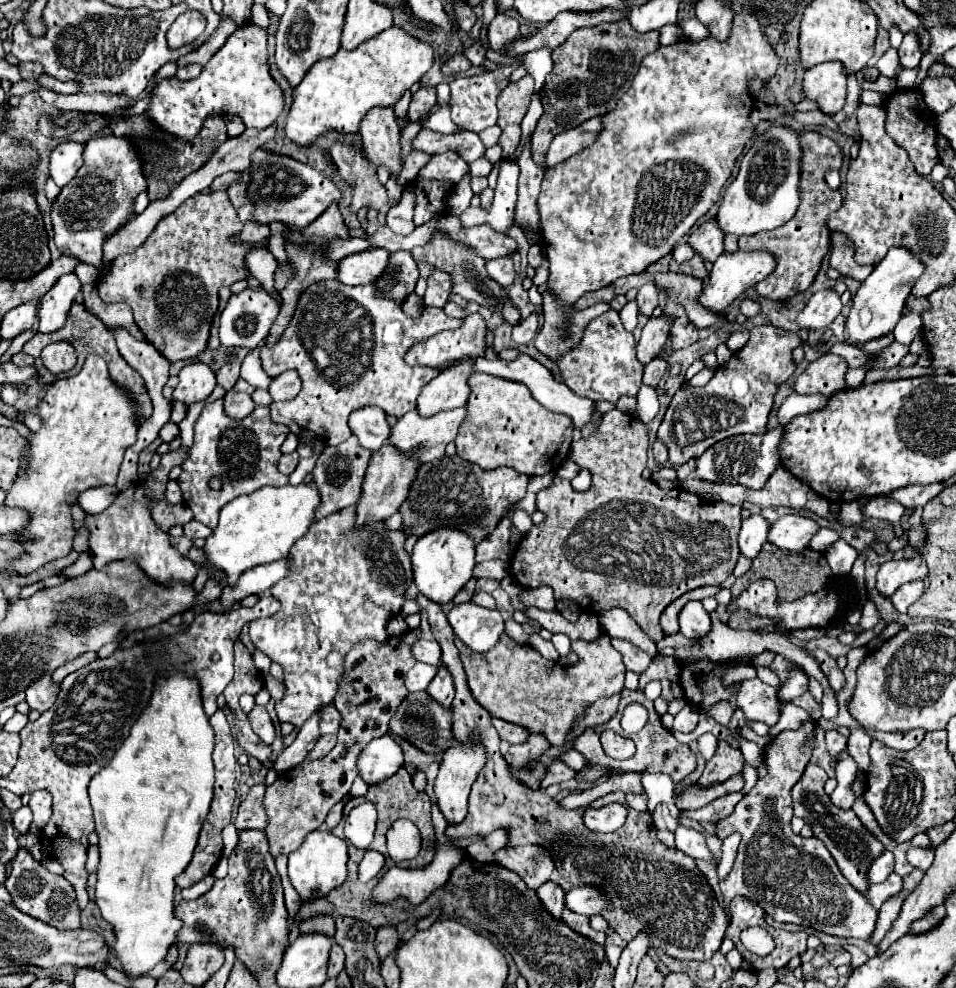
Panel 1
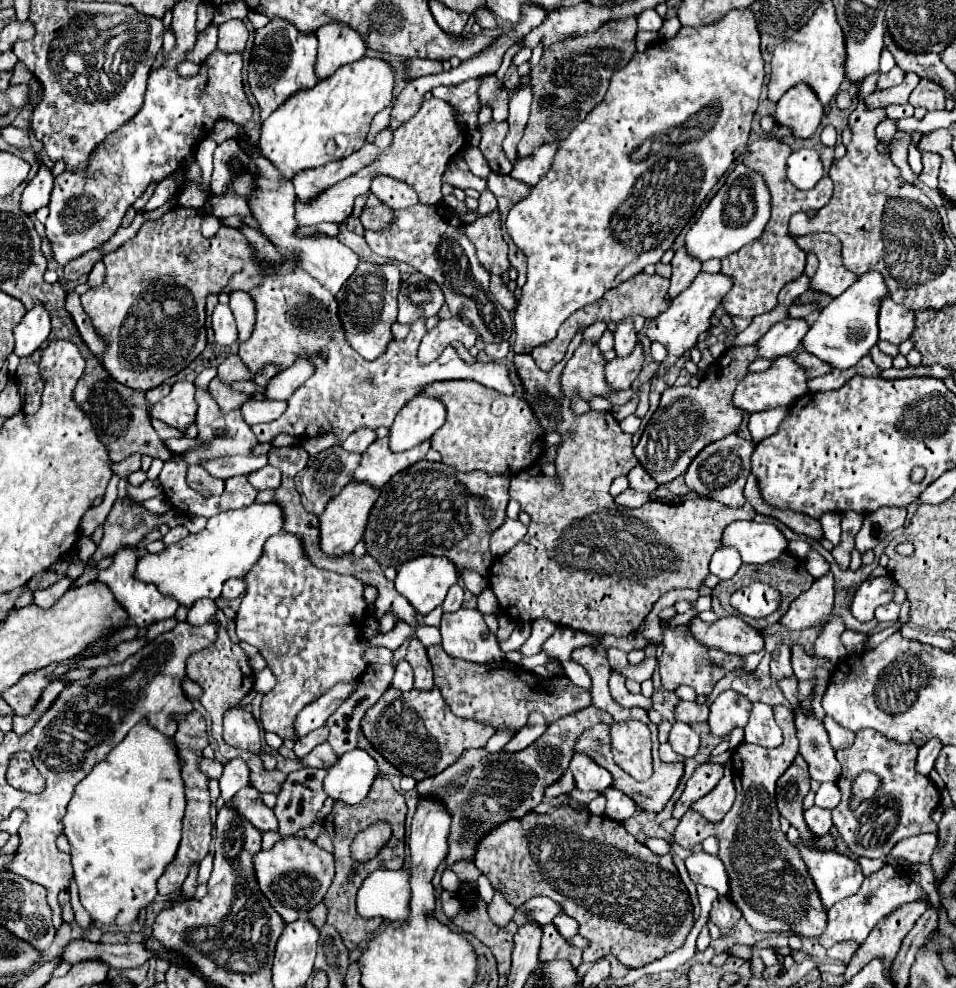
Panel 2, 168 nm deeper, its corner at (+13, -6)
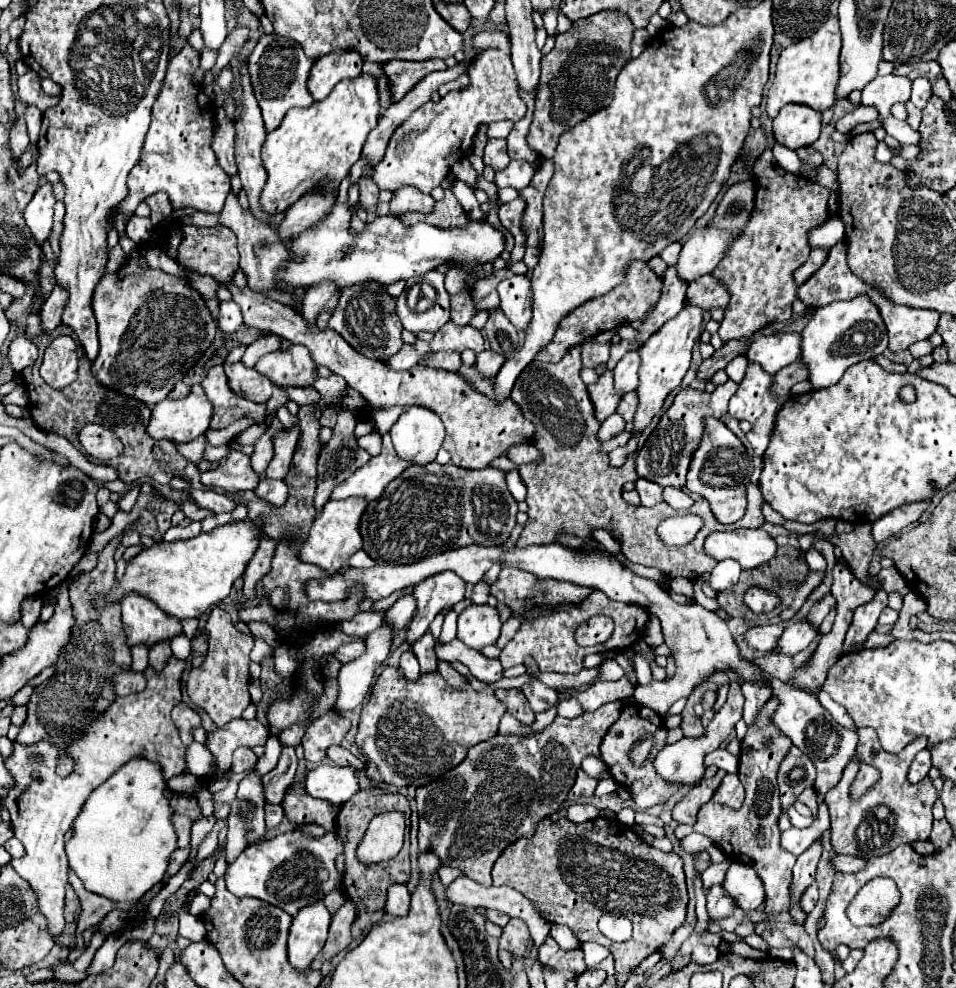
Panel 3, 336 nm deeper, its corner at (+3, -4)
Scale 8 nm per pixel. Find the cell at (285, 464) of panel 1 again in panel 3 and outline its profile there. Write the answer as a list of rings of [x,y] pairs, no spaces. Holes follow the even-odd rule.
[[[264,478],[260,480],[260,484],[256,486],[254,494],[258,498],[264,498],[268,500],[270,504],[274,506],[282,506],[286,502],[286,496],[288,496],[288,488],[282,480],[270,480],[270,478]]]

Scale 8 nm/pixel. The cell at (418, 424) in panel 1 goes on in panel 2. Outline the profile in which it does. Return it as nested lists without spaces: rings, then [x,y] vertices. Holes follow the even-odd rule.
[[[378,438],[362,454],[362,464],[352,474],[352,480],[360,484],[370,484],[372,488],[382,488],[396,472],[412,466],[418,460],[424,460],[428,448],[430,442],[424,442],[408,452],[394,454],[388,448],[388,438]]]

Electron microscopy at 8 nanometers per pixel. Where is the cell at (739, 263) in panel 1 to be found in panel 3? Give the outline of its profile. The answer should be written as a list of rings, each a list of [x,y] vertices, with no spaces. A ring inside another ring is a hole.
[[[686,302],[684,310],[678,312],[678,316],[674,316],[670,322],[666,322],[666,326],[662,326],[658,332],[654,332],[646,344],[640,348],[640,358],[642,358],[642,366],[640,366],[640,386],[636,388],[640,404],[634,416],[634,430],[632,432],[640,432],[644,430],[650,420],[654,418],[654,414],[662,408],[664,398],[680,386],[686,370],[690,368],[690,360],[692,360],[692,348],[700,338],[704,326],[704,310],[700,306],[694,306],[692,302]]]

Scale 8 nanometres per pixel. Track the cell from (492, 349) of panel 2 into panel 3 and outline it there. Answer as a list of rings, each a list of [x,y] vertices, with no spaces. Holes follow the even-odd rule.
[[[484,350],[484,352],[480,352],[480,354],[476,356],[476,366],[478,366],[478,370],[480,370],[486,378],[492,378],[492,376],[500,370],[500,366],[504,364],[504,360],[506,360],[506,358],[502,358],[502,354],[494,354],[492,350]]]

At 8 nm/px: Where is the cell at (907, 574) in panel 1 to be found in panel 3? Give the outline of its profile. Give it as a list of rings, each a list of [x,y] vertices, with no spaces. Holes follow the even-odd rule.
[[[878,590],[870,602],[866,602],[866,604],[858,606],[858,610],[854,610],[854,620],[852,620],[848,634],[846,634],[846,640],[844,640],[844,652],[846,654],[858,652],[864,646],[868,634],[878,624],[880,612],[886,606],[888,606],[888,594],[884,590]]]

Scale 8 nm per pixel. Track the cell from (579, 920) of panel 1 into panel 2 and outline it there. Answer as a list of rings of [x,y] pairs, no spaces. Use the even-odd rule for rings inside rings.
[[[548,924],[542,928],[542,944],[540,944],[540,962],[548,960],[568,960],[574,968],[582,962],[582,950],[568,946],[568,942],[558,934],[556,926]]]

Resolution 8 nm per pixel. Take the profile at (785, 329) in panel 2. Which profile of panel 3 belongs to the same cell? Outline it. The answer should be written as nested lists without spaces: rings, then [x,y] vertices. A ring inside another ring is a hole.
[[[776,332],[772,336],[760,336],[750,344],[746,358],[760,364],[766,372],[776,374],[800,358],[800,338],[800,332]]]

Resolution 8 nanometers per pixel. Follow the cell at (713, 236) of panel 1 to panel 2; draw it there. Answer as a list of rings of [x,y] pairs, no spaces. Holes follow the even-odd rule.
[[[684,248],[676,250],[674,258],[672,258],[672,276],[670,276],[670,288],[668,288],[668,300],[676,298],[682,290],[686,290],[692,280],[698,276],[700,272],[700,266],[702,264],[696,264],[696,260],[692,260]]]

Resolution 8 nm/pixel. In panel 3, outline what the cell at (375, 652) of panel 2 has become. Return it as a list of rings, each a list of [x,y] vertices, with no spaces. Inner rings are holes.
[[[352,642],[352,644],[340,646],[334,656],[336,656],[342,664],[346,664],[346,662],[350,662],[350,660],[362,656],[364,652],[366,652],[366,644],[364,644],[364,642]]]

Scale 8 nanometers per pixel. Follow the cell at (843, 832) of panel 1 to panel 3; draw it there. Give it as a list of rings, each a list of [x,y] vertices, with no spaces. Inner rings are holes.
[[[792,746],[778,770],[778,788],[780,788],[782,808],[792,808],[798,796],[806,788],[812,788],[814,778],[816,778],[816,768],[812,760],[802,750]]]

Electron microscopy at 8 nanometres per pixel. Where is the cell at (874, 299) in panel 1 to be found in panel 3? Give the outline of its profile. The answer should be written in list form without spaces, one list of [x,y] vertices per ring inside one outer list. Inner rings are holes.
[[[866,294],[818,308],[802,330],[802,360],[810,370],[808,380],[814,388],[828,388],[836,384],[848,366],[854,366],[862,360],[872,360],[874,356],[882,354],[886,346],[888,336],[884,320],[876,304]]]

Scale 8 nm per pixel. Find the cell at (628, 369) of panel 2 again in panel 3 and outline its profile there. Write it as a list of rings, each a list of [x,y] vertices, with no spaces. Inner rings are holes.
[[[606,370],[600,376],[598,384],[588,386],[588,392],[596,406],[596,418],[600,418],[600,420],[606,420],[610,414],[614,414],[618,408],[618,402],[624,396],[624,394],[618,394],[618,390],[614,390],[614,372],[612,370]]]

